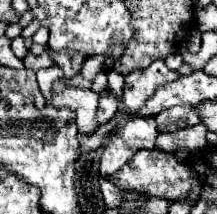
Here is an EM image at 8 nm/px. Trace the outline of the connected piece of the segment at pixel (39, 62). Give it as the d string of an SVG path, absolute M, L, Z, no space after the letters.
M44 51L42 55L32 55L32 53L28 53L26 59L24 59L24 67L32 69L32 71L40 71L40 69L44 69L44 67L54 67L54 65L56 65L56 63L54 63L54 59L50 59L48 51Z

